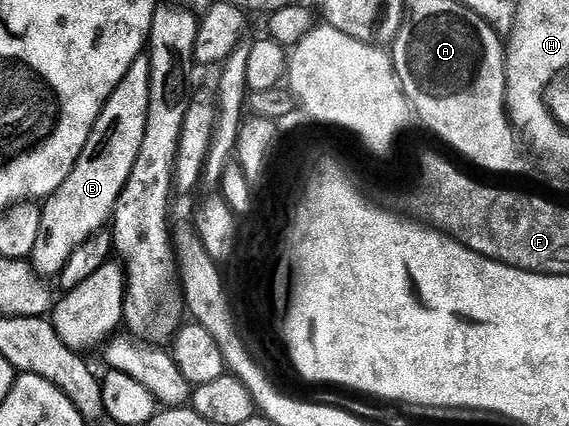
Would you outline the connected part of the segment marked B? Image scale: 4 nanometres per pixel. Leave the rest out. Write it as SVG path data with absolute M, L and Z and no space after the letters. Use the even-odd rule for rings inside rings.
M141 55L133 62L99 115L98 127L107 128L103 141L99 145L96 143L79 159L73 174L42 205L43 234L39 237L33 257L33 267L38 275L58 277L71 255L89 238L93 238L93 234L104 231L112 223L119 195L125 190L137 156L141 153L149 122L150 100L151 61L146 55Z

